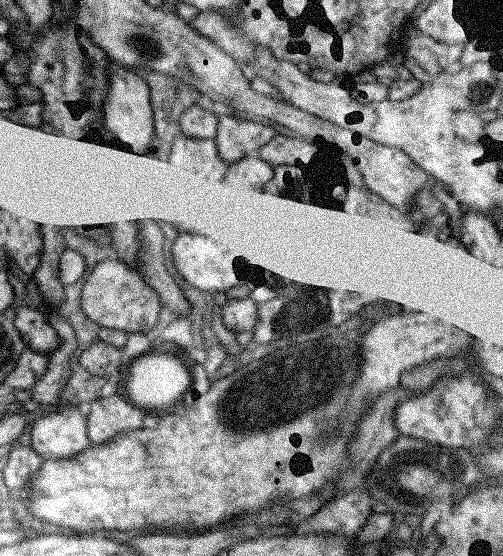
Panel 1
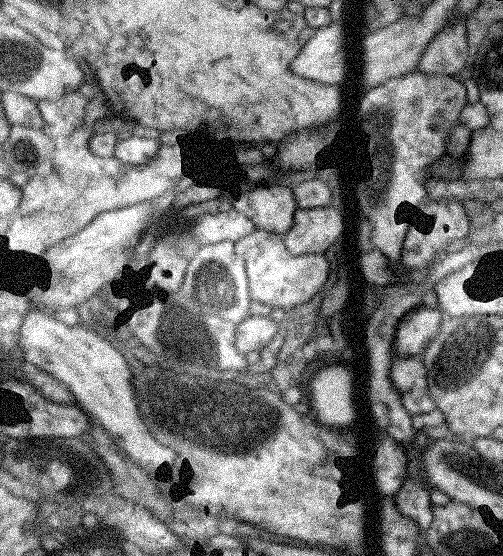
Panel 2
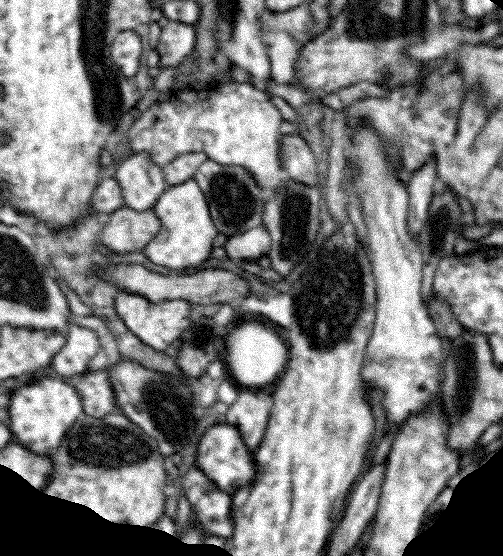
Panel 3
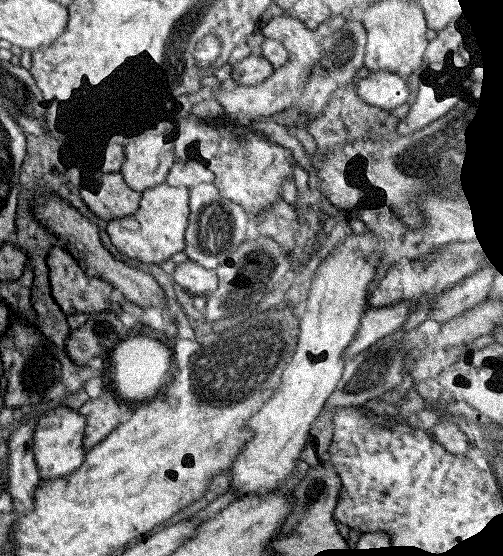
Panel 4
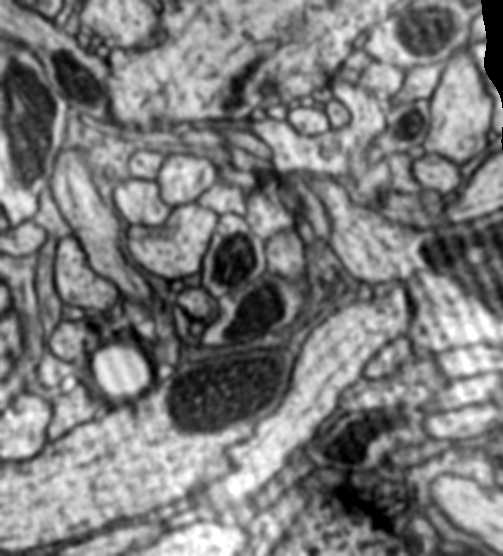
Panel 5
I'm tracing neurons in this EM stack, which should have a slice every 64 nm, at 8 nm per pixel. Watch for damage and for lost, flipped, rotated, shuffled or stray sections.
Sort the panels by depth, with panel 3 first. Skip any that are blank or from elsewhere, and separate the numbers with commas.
3, 4, 5, 2, 1

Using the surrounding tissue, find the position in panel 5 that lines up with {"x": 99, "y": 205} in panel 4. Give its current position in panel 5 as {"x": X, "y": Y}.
{"x": 127, "y": 208}

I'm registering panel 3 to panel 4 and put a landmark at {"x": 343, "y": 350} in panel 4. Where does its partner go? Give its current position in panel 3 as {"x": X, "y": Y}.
{"x": 408, "y": 221}

